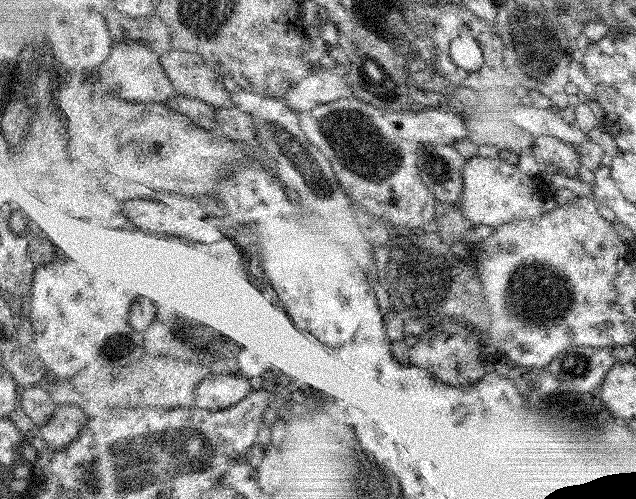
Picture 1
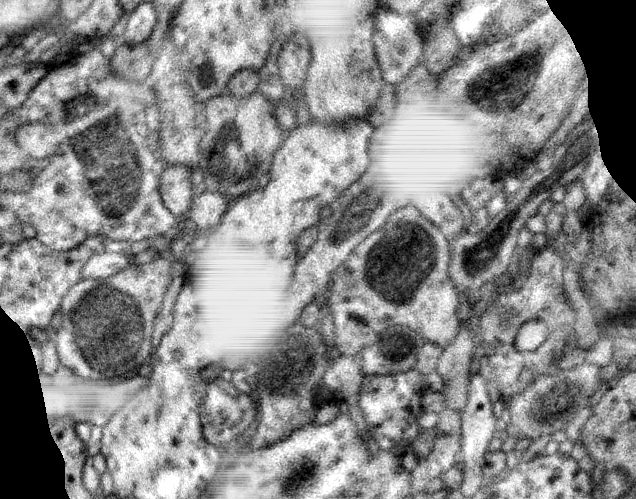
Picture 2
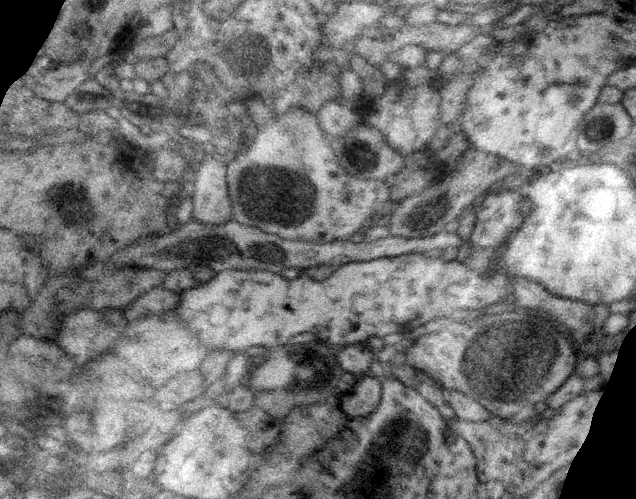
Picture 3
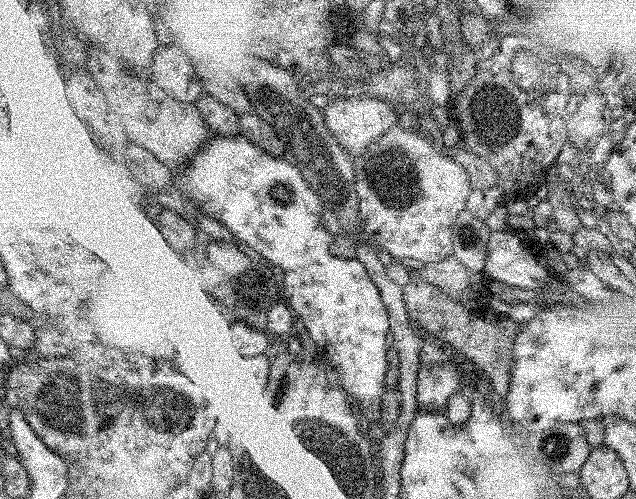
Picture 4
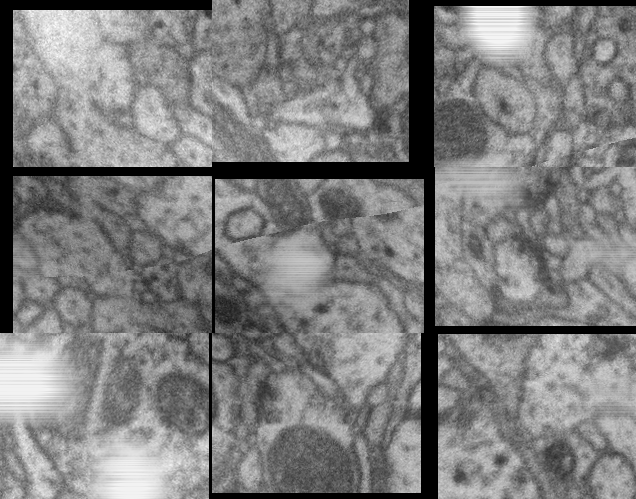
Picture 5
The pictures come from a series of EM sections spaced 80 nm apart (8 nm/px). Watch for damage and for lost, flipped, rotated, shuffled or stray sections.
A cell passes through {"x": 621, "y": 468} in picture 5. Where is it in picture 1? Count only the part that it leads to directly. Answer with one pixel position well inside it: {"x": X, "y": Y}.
{"x": 627, "y": 389}

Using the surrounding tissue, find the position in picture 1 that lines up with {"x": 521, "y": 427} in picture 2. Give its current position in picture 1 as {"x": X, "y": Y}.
{"x": 555, "y": 82}

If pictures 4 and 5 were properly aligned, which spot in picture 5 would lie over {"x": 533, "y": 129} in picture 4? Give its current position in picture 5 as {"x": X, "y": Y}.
{"x": 497, "y": 146}

